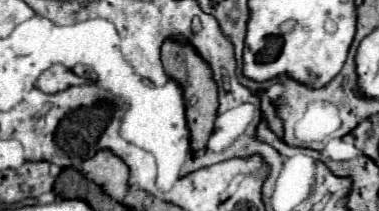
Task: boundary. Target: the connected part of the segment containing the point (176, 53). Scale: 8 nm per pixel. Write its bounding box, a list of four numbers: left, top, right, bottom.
[161,39,217,153]

